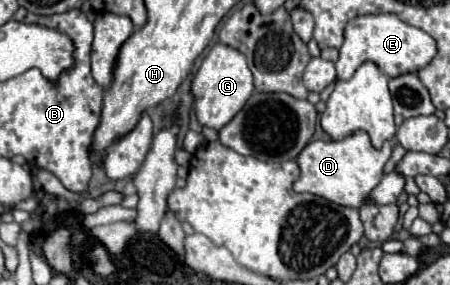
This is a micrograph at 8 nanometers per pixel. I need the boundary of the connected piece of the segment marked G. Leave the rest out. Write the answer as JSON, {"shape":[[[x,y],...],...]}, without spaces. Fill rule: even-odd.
{"shape":[[[217,43],[207,53],[199,71],[195,73],[191,89],[195,95],[195,113],[197,113],[199,123],[207,125],[211,129],[221,129],[235,117],[235,113],[239,113],[239,109],[243,109],[247,99],[251,97],[253,75],[251,75],[251,69],[249,69],[243,53],[239,53],[237,49],[233,49],[229,45]]]}

